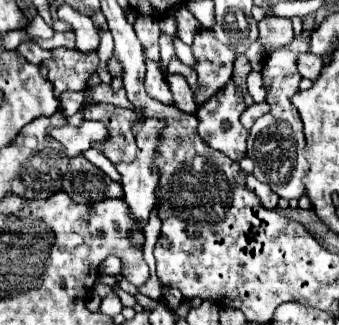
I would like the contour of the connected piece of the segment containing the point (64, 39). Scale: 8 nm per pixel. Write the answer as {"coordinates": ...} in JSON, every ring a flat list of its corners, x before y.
{"coordinates":[[73,29,70,32,55,31,50,39,33,39,40,47,44,49,53,49,58,47,75,48,75,32]]}

